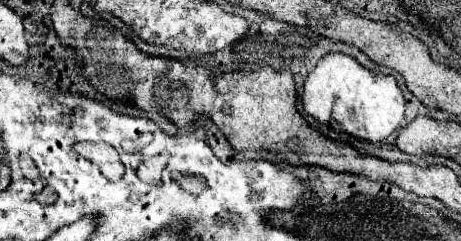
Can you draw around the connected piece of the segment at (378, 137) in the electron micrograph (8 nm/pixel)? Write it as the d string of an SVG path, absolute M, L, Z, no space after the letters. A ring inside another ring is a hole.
M328 54L304 80L304 112L336 132L350 134L362 142L384 142L404 124L404 96L400 88L378 88L378 76L362 68L354 58Z

